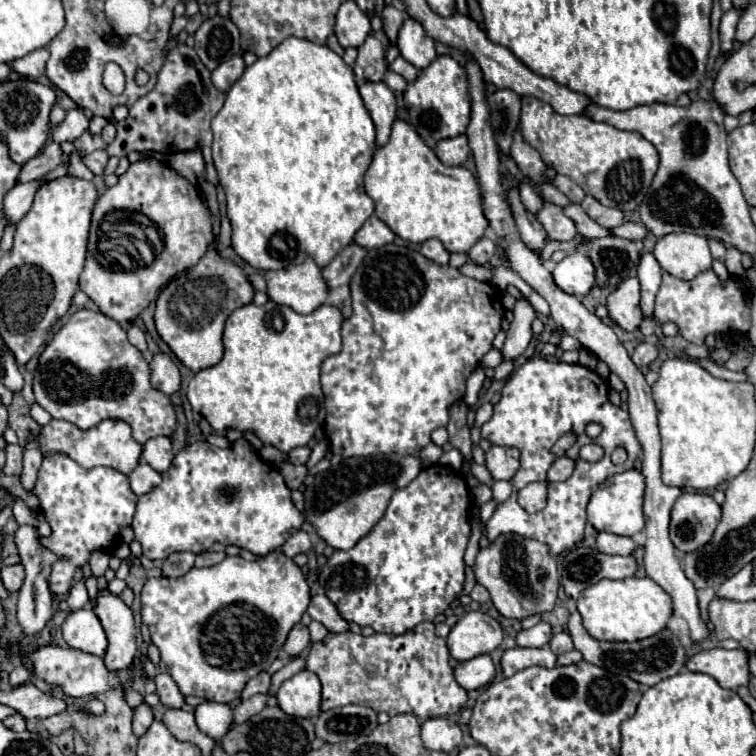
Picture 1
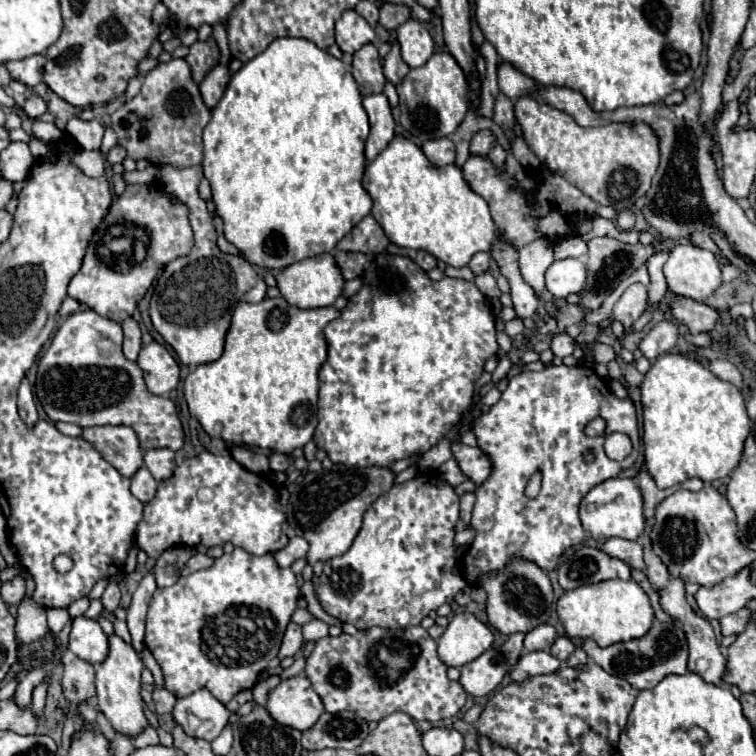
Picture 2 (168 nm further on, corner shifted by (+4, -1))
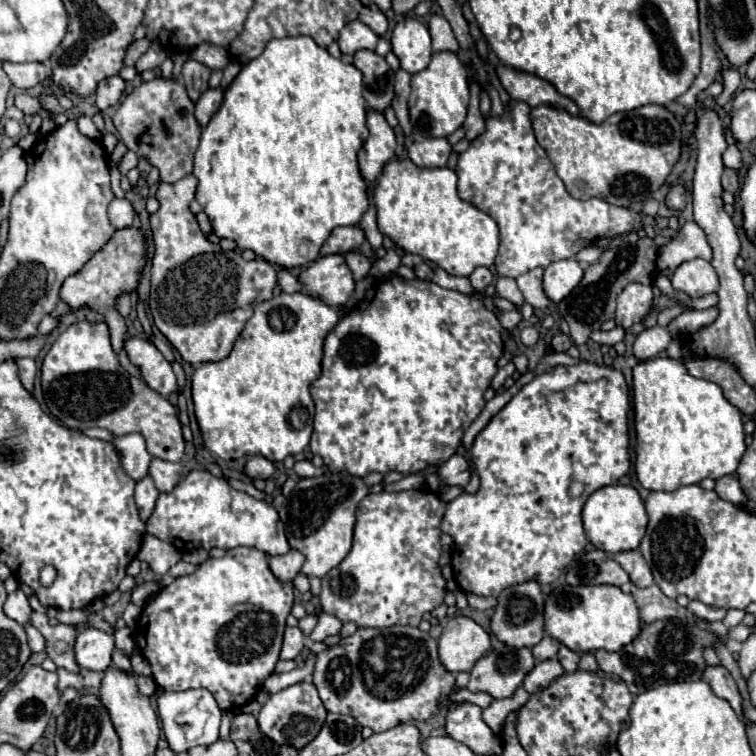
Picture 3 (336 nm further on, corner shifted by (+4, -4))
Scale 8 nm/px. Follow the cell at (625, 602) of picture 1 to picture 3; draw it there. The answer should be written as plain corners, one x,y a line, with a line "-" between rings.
578,585
578,587
556,587
548,593
544,601
544,631
564,643
568,649
576,653
590,653
598,649
620,651
628,641
632,641
640,633
640,617
638,607
630,593
622,593
620,587
614,585

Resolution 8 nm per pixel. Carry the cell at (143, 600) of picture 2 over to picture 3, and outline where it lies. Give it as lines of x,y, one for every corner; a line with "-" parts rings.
146,535
142,541
142,547
138,551
138,559
146,561
152,571
164,573
182,559
182,553
176,547
168,545
166,541
160,541
158,537

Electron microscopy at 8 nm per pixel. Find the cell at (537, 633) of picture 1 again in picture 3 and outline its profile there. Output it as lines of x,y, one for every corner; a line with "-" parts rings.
544,635
542,641
532,647
532,655
536,657
536,661
546,661
546,659
554,659
558,649
560,649
560,643
554,637

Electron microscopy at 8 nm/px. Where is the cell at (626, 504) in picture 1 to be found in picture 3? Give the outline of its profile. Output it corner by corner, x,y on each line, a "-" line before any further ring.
608,485
594,491
584,505
582,517
584,517
584,531
592,541
592,545
610,555
638,549
648,525
644,503
632,485

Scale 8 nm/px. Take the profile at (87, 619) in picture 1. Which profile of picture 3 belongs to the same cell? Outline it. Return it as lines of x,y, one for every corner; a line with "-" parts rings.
82,629
76,639
76,661
82,669
106,671
112,663
114,637
100,629

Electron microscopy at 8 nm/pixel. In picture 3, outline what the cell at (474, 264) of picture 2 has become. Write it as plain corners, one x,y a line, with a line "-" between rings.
478,267
468,279
470,279
470,285
474,287
474,291
484,291
494,281
490,269
486,269
486,267

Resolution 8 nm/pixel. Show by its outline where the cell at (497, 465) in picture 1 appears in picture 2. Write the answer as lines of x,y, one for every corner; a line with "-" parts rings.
456,440
452,444
452,454
454,454
456,462
460,464
462,472
472,482
476,482
478,486
492,474
492,460
478,446
476,448
470,448
470,446
462,444
460,440

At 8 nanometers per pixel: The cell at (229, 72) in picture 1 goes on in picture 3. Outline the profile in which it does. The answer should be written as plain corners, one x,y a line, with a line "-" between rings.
208,89
198,101
196,101
196,111
194,111
194,117
198,121
200,127
206,127
208,121
212,119
212,115
218,111
220,103
222,103
222,89

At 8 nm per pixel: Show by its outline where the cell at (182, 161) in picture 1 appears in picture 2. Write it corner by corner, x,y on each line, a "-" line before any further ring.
162,166
162,186
164,192
176,196
190,208
190,226
194,230
194,248
188,256
176,258
170,262
160,280
156,282
152,302
150,302
150,318
156,332
174,348
180,362
188,368
196,368
200,364
214,362
222,356
224,336
230,326
230,318
238,302
250,290
266,292
264,280
254,272
254,268
242,258
232,254
222,254
216,246
216,230
212,224
212,214
206,208
206,200
200,198
198,182
202,178
202,166
190,168
174,168

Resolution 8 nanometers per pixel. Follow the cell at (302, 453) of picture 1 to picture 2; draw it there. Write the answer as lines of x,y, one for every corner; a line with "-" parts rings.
274,452
274,454
270,456
270,468
272,468
272,470
276,470
276,472
284,472
288,466
290,466
290,458
288,458
288,454

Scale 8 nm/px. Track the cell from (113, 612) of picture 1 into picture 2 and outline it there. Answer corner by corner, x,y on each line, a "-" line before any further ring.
112,634
108,636
108,658
96,668
96,692
98,692
98,706
102,714
108,718
108,722
114,726
114,730
136,736
142,728
148,726
148,720
144,716
144,702
140,698
140,674
144,670
142,660
134,652
132,644
124,642
120,636

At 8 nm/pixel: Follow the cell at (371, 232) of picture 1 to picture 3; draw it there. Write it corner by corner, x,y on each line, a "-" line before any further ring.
336,227
328,241
320,247
320,255
332,255
332,253
348,253
356,247
360,247
364,241
364,231
360,227

